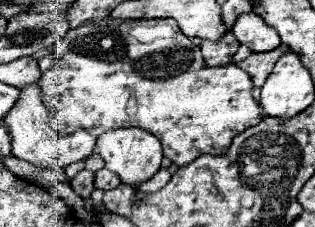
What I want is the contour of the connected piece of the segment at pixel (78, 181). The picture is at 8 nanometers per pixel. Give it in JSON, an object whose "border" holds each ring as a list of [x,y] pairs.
{"border":[[[82,170],[78,176],[74,176],[72,180],[70,180],[70,186],[72,186],[72,190],[84,200],[84,202],[88,202],[90,200],[90,192],[94,190],[94,172],[88,172],[88,170]]]}

